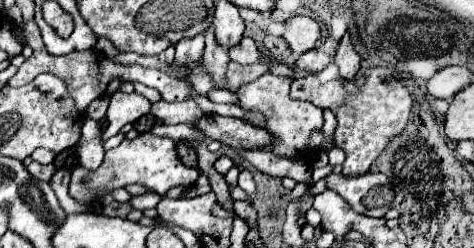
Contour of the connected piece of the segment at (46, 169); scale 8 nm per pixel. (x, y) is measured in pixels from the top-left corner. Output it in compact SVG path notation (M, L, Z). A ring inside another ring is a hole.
M32 162L32 164L28 164L26 166L26 170L30 172L30 176L32 178L36 178L36 180L50 180L52 178L52 174L56 172L56 168L54 168L54 164L38 164L38 162Z

